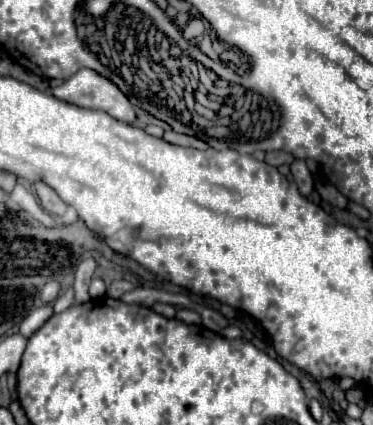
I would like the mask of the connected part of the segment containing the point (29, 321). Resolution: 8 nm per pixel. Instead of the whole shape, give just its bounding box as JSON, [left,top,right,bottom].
[19,306,51,338]

